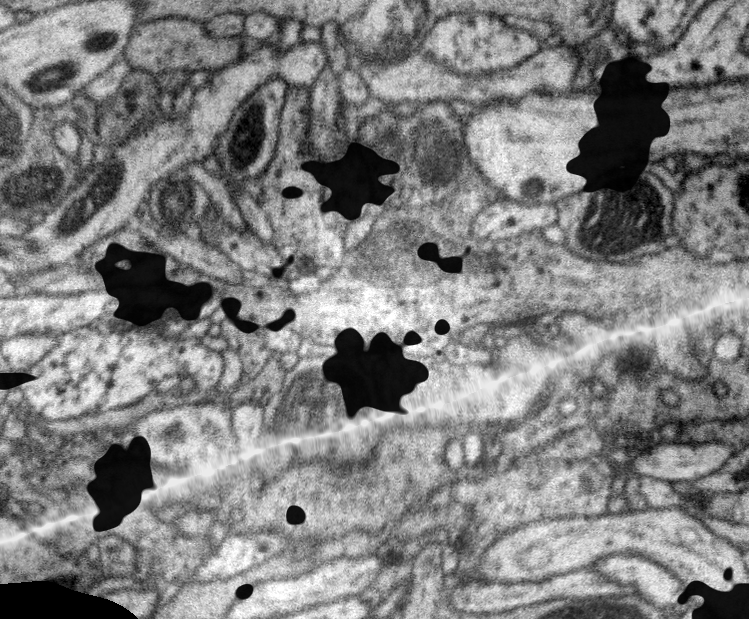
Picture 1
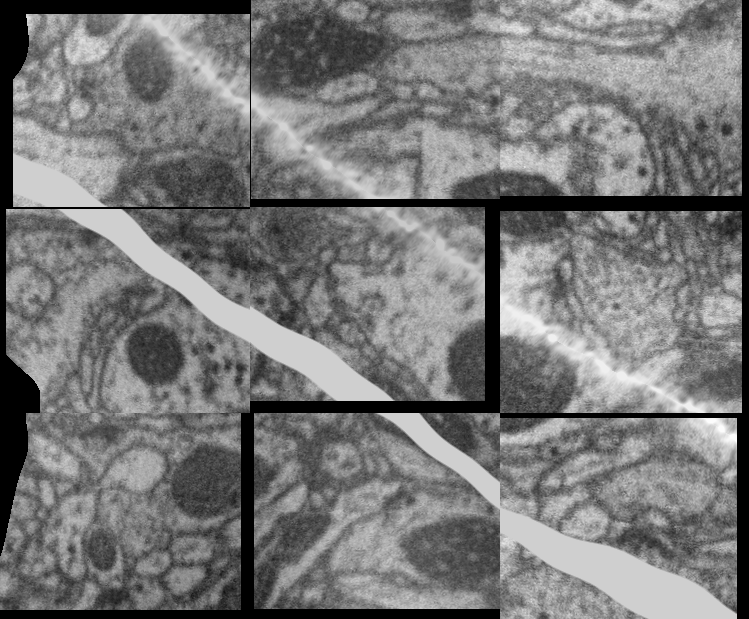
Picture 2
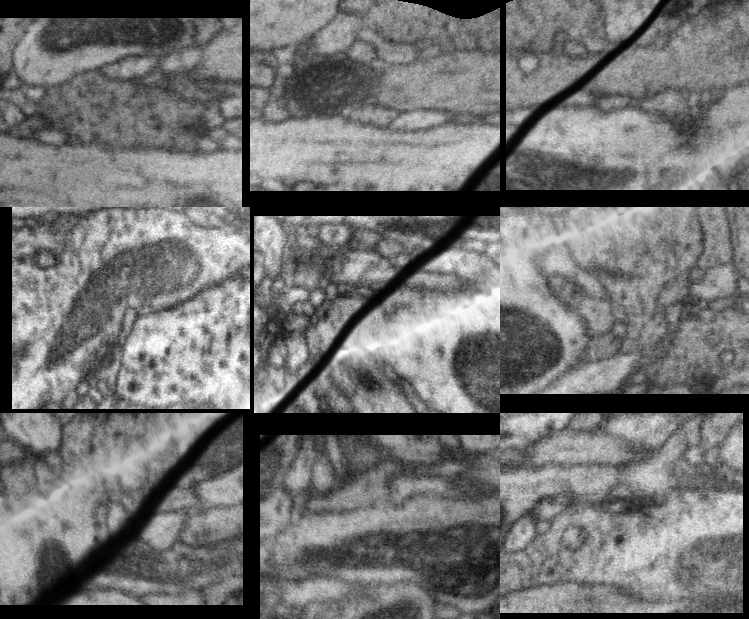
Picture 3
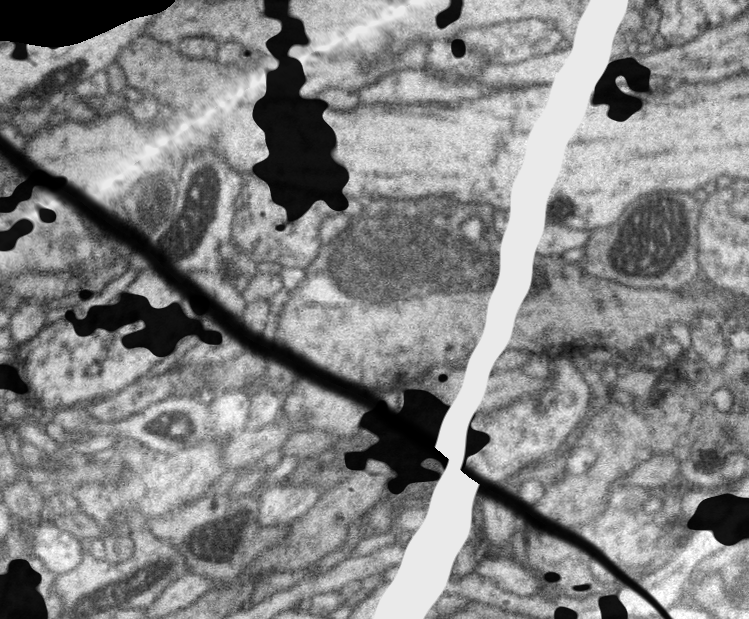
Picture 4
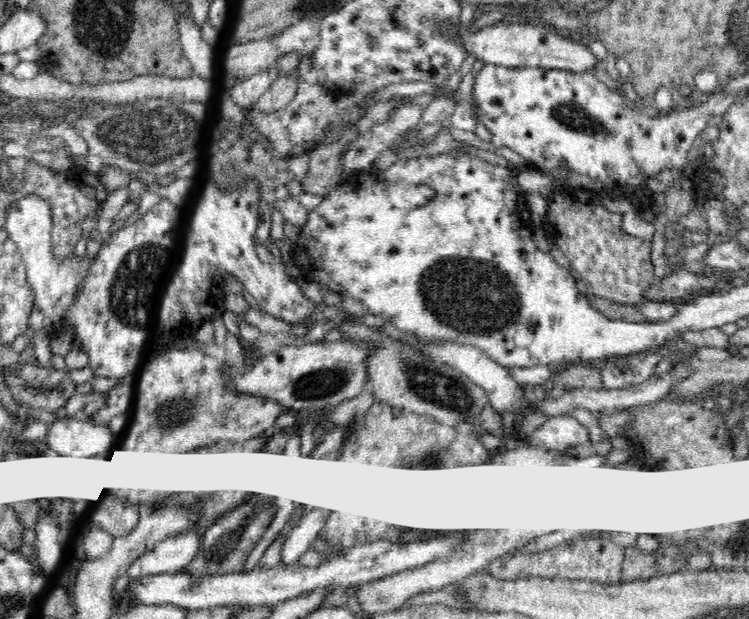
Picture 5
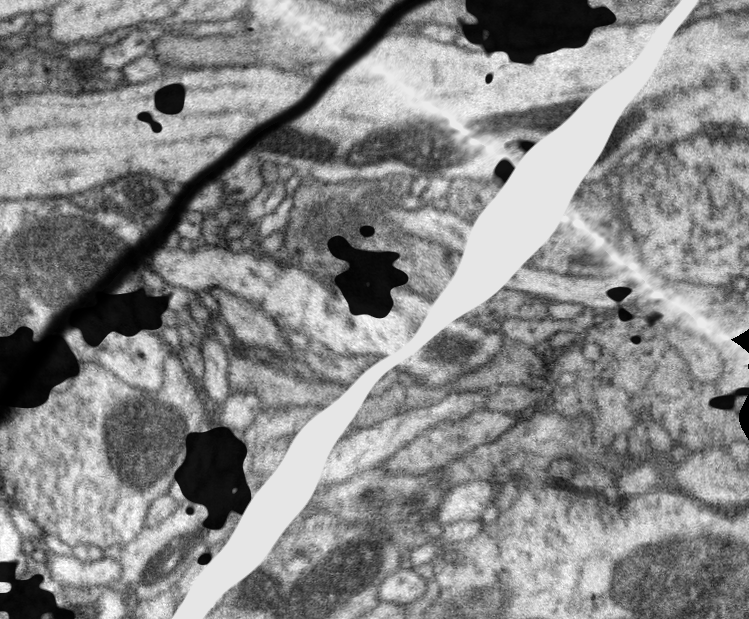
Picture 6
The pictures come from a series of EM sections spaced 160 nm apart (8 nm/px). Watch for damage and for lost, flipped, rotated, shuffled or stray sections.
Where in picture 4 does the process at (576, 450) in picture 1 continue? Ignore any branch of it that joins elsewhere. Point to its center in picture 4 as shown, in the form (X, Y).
(653, 474)

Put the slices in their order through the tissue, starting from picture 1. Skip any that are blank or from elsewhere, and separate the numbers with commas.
1, 4, 6, 3, 2, 5

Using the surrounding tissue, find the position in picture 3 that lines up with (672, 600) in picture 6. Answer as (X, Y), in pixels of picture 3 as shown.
(726, 588)

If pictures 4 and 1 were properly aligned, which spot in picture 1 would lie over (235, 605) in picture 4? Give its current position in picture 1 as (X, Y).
(223, 613)

